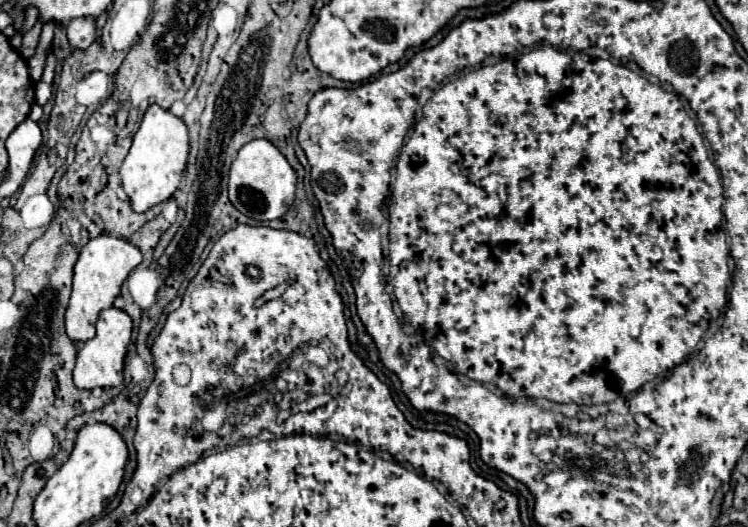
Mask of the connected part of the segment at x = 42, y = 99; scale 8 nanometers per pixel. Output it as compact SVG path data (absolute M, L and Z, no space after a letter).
M39 81L39 83L35 85L35 99L37 99L37 103L39 103L39 105L45 105L45 103L49 101L49 97L51 97L51 87L49 87L47 83Z

